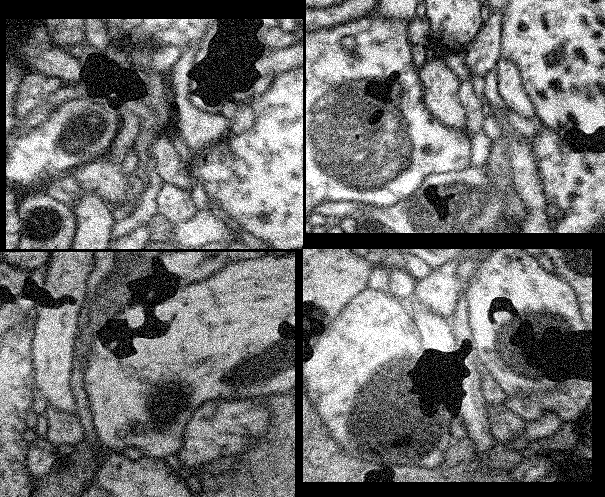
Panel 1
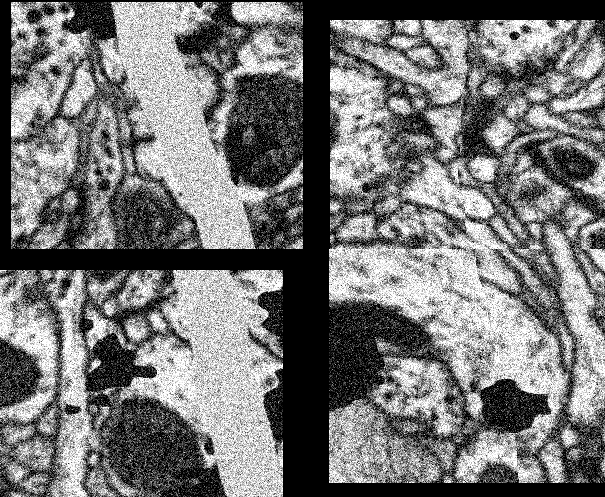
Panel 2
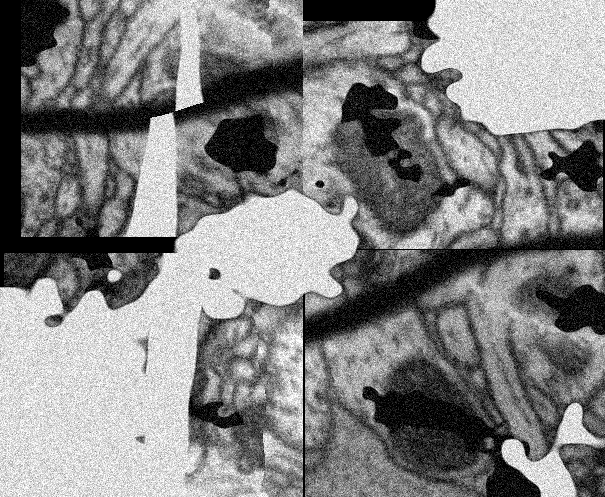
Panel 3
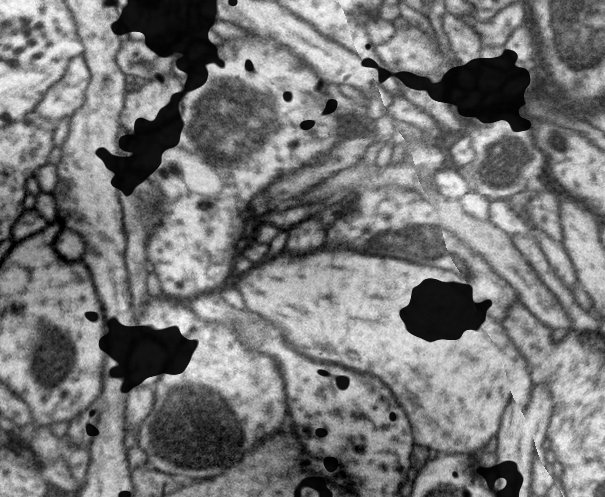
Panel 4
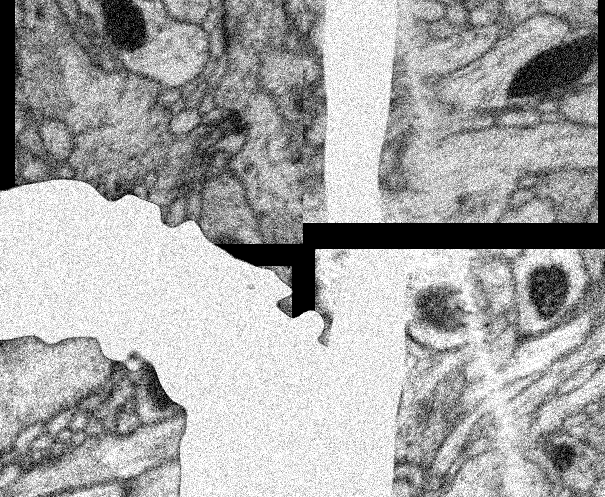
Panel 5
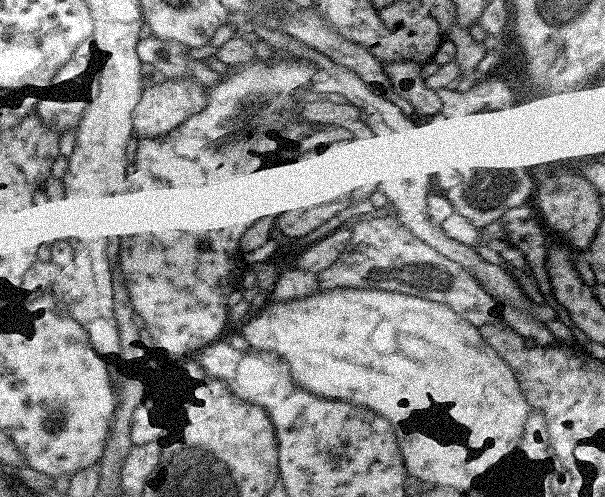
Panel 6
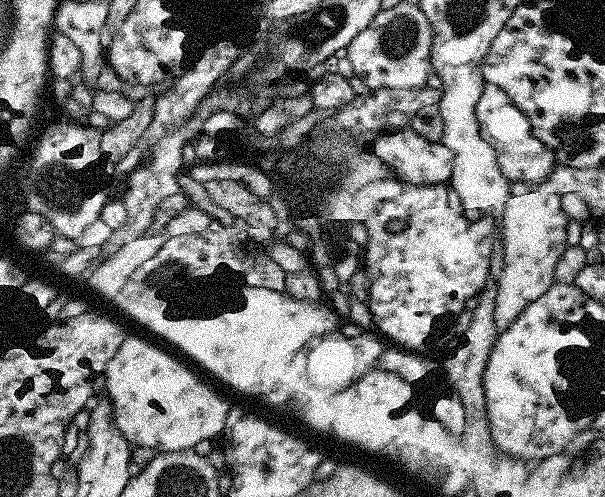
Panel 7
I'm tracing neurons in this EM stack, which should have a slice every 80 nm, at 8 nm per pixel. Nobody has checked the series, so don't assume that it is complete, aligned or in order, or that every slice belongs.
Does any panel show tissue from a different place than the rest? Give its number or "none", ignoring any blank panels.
5

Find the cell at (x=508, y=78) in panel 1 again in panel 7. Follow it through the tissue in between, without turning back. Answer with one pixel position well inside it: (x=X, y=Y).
(x=521, y=157)

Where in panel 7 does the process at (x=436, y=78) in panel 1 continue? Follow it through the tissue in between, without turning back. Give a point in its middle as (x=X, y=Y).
(x=412, y=158)

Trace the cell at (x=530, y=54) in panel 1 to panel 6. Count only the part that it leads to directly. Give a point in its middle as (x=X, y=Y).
(x=30, y=16)

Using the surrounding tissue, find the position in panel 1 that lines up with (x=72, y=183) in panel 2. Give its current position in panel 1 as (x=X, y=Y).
(x=537, y=195)

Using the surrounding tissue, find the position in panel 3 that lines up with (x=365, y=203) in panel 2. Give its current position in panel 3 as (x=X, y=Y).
(x=293, y=475)

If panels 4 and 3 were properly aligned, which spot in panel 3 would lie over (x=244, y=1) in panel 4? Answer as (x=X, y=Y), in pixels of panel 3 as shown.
(x=347, y=35)

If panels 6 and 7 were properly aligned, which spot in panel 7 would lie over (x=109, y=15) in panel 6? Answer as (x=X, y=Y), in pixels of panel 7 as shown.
(x=467, y=60)

